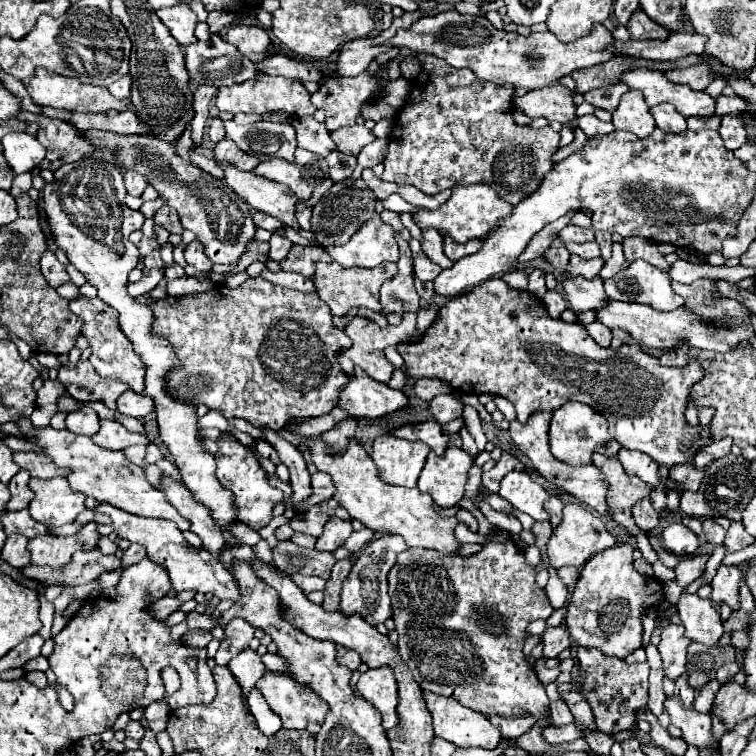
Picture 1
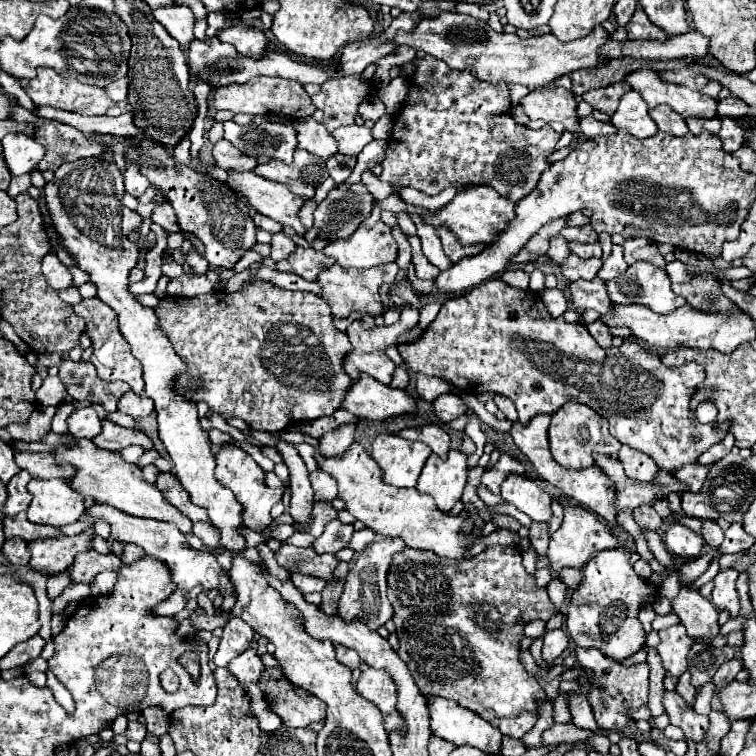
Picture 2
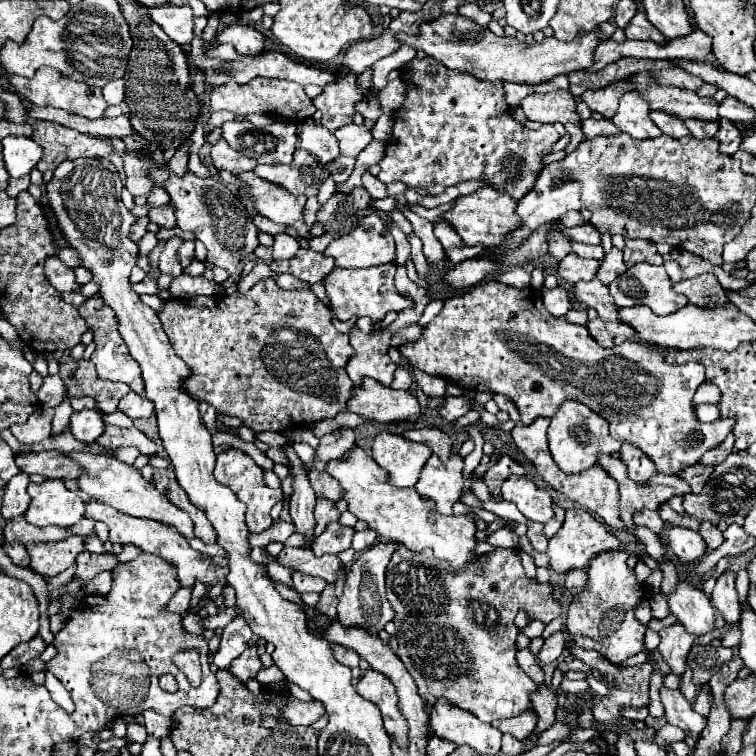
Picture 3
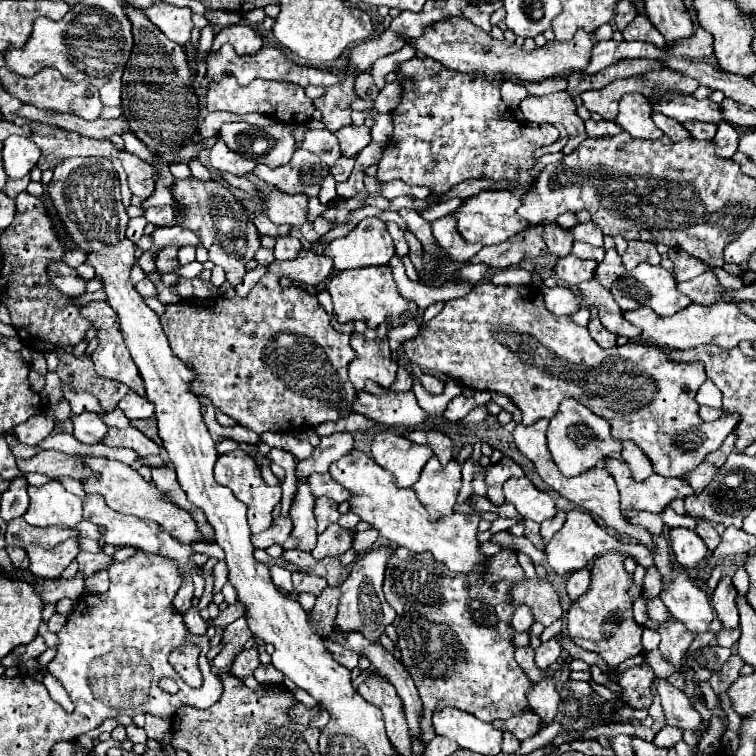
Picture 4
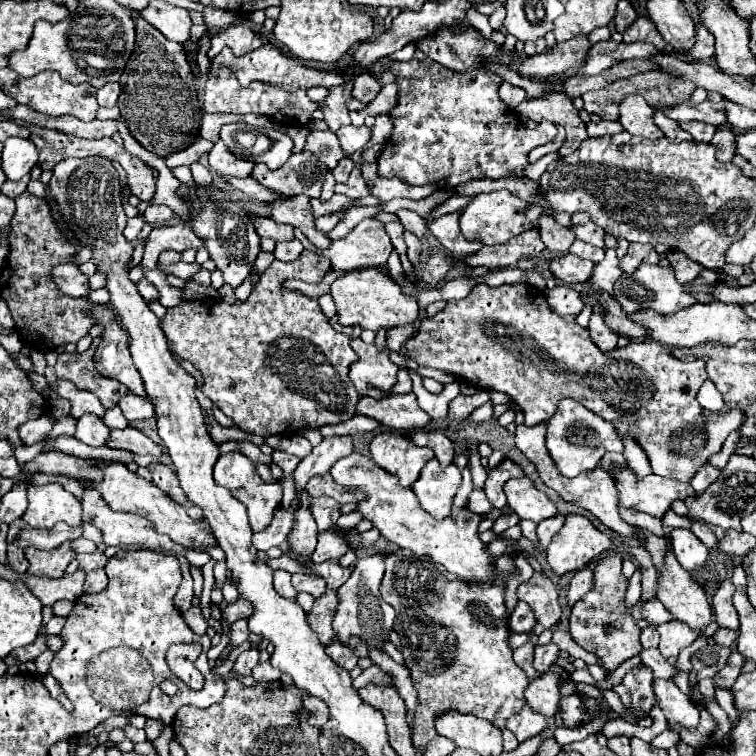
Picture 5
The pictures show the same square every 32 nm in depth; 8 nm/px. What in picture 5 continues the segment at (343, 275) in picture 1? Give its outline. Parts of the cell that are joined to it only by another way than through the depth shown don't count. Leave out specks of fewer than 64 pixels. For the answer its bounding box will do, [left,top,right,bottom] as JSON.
[330,268,418,330]

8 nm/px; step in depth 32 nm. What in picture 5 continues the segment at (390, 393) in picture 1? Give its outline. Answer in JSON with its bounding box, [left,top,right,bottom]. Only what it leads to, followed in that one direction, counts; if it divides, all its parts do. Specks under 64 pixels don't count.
[358,392,430,430]

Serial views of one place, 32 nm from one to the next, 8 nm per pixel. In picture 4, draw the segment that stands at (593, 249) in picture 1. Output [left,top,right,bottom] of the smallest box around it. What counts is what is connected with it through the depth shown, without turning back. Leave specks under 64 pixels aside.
[572,242,604,262]

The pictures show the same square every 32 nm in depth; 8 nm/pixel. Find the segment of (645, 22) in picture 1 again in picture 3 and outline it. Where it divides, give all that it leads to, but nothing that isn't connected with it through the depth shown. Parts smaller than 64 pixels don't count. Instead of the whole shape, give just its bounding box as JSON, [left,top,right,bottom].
[624,12,666,44]

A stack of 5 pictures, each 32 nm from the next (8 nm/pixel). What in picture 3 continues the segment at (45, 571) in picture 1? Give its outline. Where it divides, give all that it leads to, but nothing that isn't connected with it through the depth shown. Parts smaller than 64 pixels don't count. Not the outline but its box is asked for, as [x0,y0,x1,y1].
[74,552,118,582]

